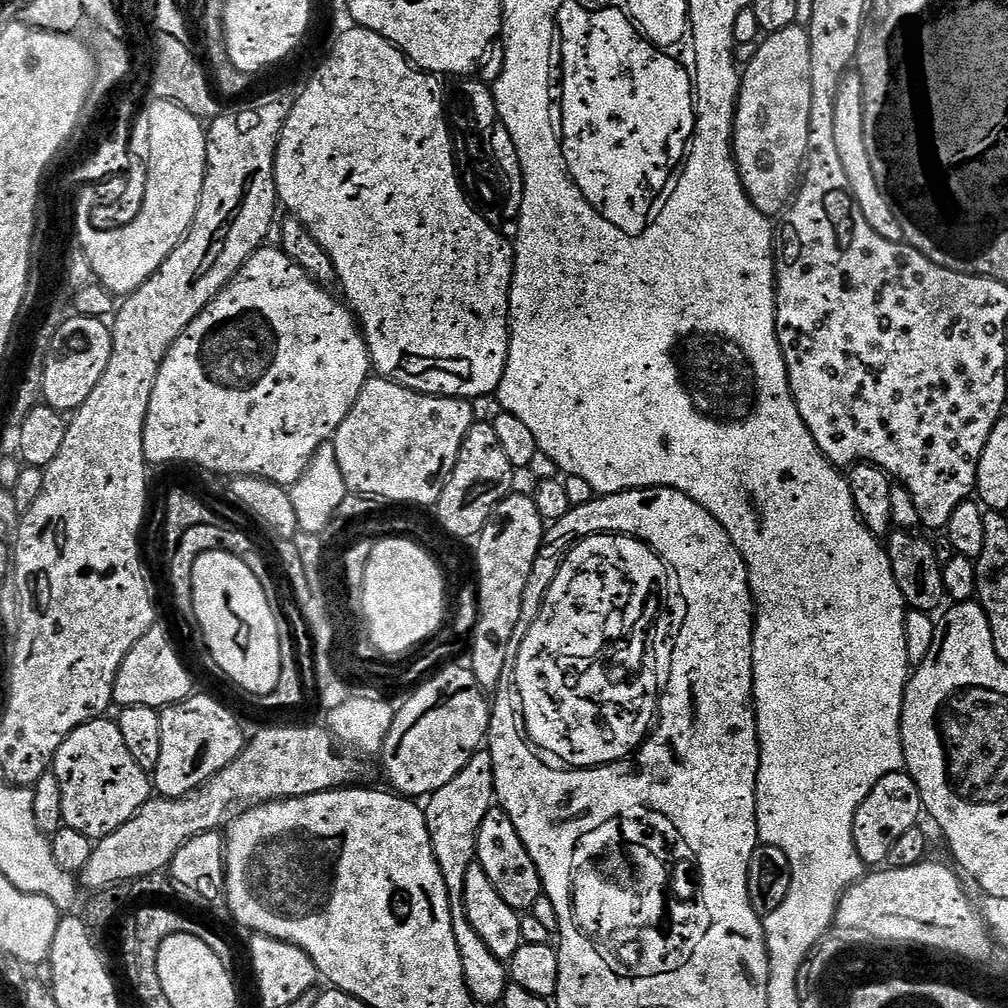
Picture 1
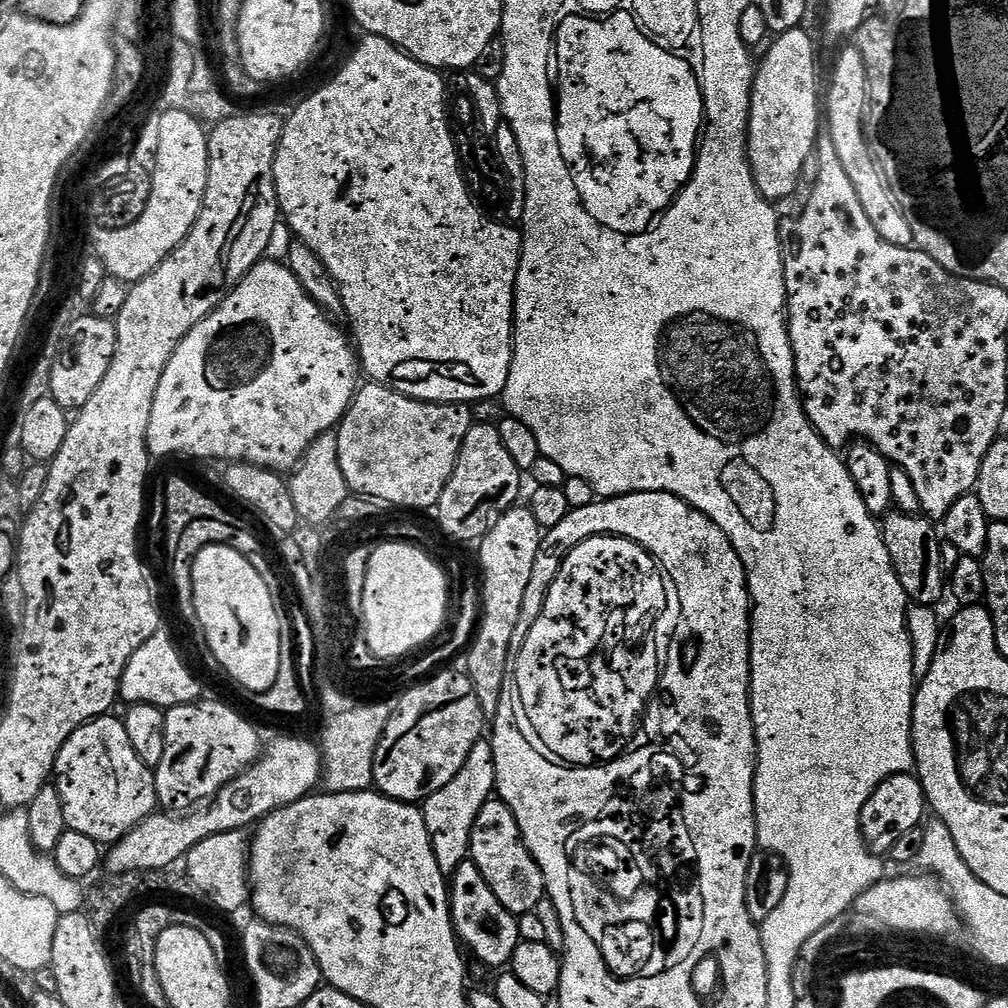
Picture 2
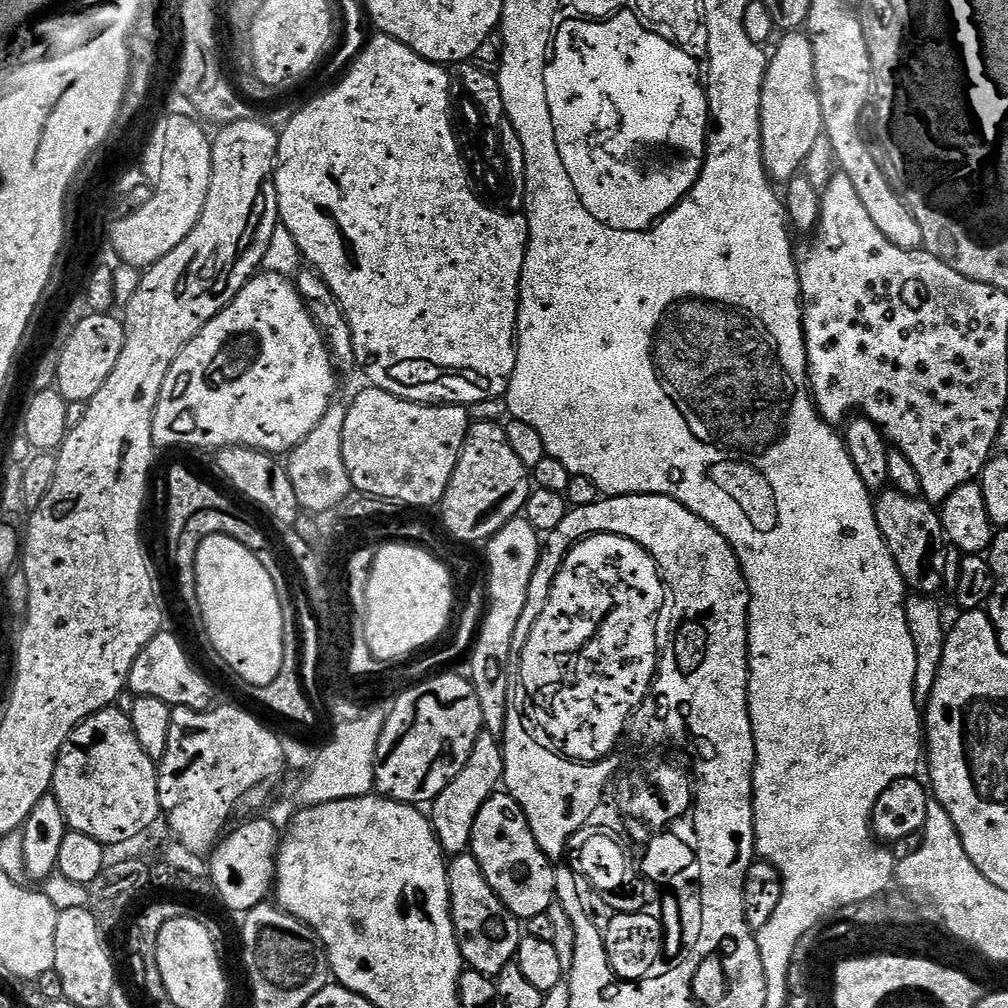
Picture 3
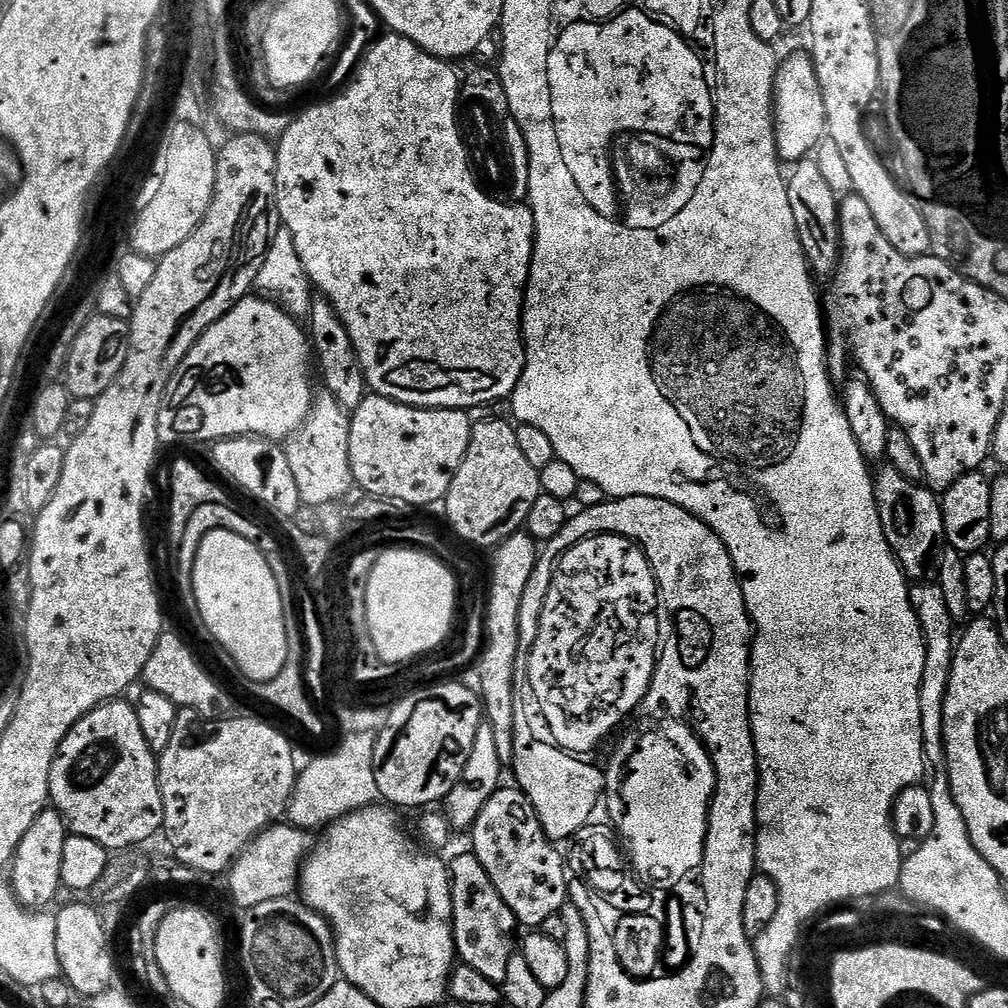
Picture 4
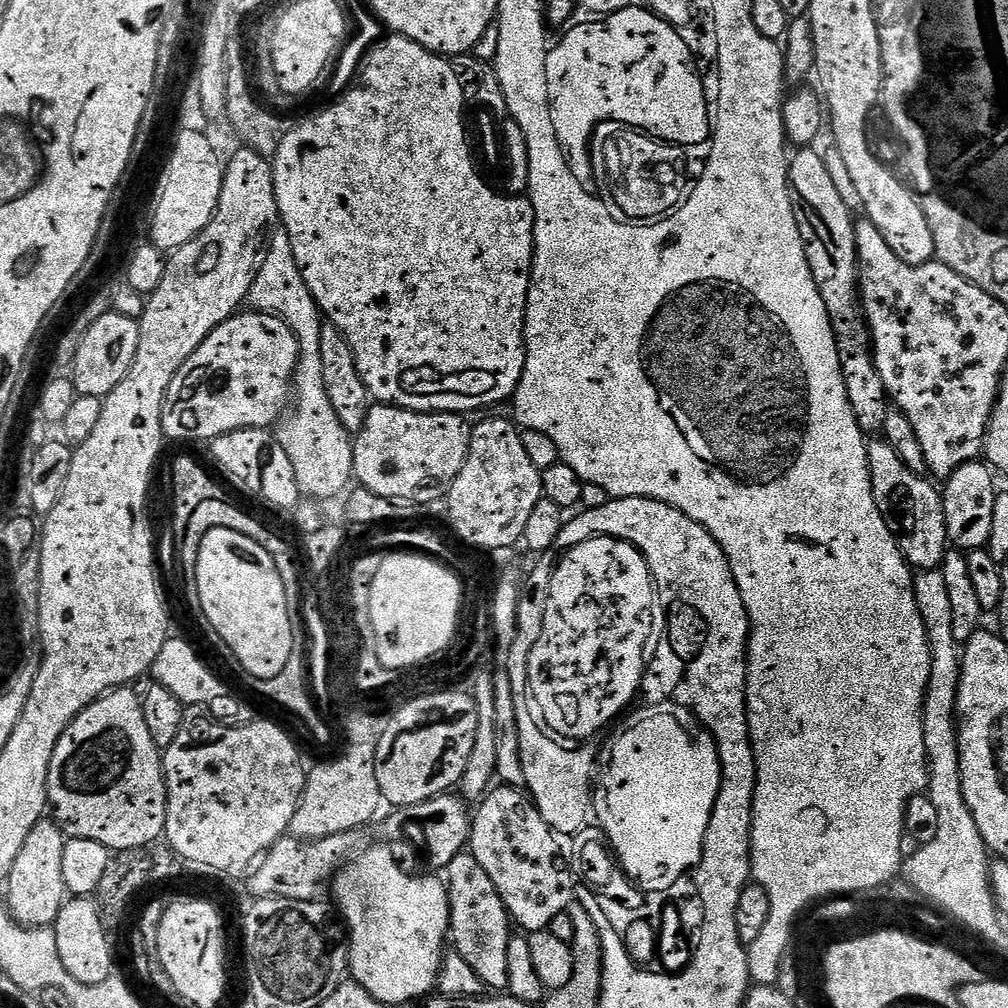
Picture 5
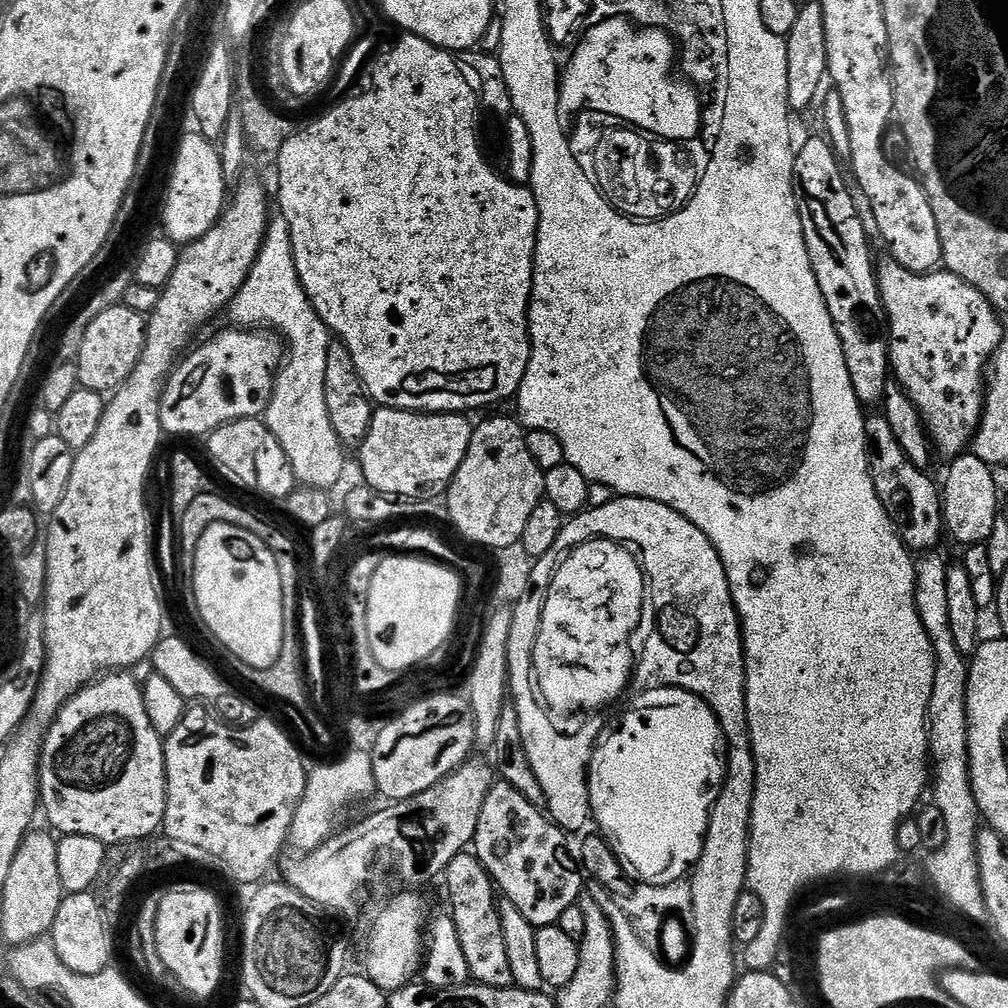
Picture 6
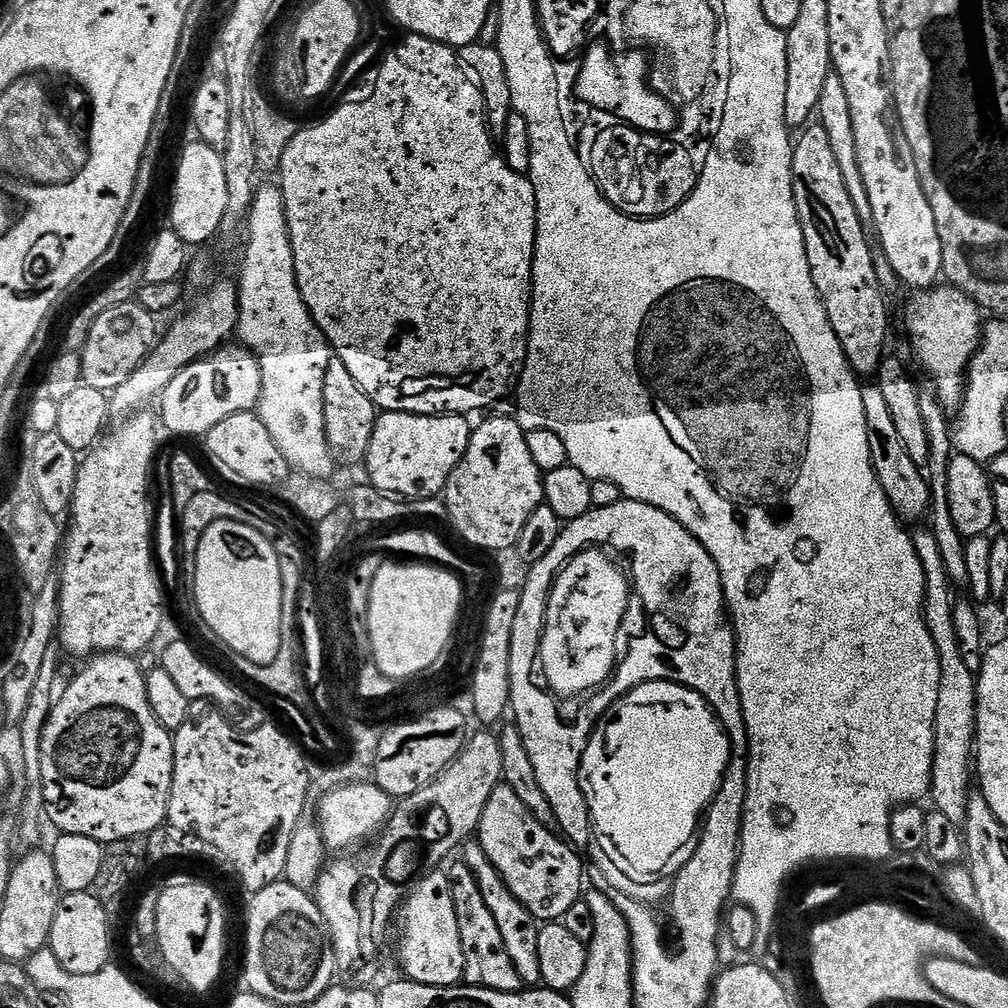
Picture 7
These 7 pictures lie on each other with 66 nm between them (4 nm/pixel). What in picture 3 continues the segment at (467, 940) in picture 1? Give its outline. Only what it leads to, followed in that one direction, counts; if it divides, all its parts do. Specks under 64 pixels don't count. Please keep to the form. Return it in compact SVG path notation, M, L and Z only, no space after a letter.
M483 731L474 742L474 750L470 750L470 758L466 758L466 766L438 794L430 805L432 828L436 832L436 841L449 857L458 856L469 851L474 830L474 818L478 818L478 810L482 810L492 793L501 787L504 778L504 749L501 741L493 732Z

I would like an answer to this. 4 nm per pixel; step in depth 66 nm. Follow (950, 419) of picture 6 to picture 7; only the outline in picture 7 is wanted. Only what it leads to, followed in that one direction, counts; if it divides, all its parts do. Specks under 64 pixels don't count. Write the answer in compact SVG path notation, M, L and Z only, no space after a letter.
M933 286L927 290L915 293L912 304L904 308L904 328L912 335L912 352L920 363L920 368L929 376L931 387L935 388L936 395L943 402L945 409L959 409L964 398L966 373L972 357L979 351L982 335L982 309L962 290L951 286Z

